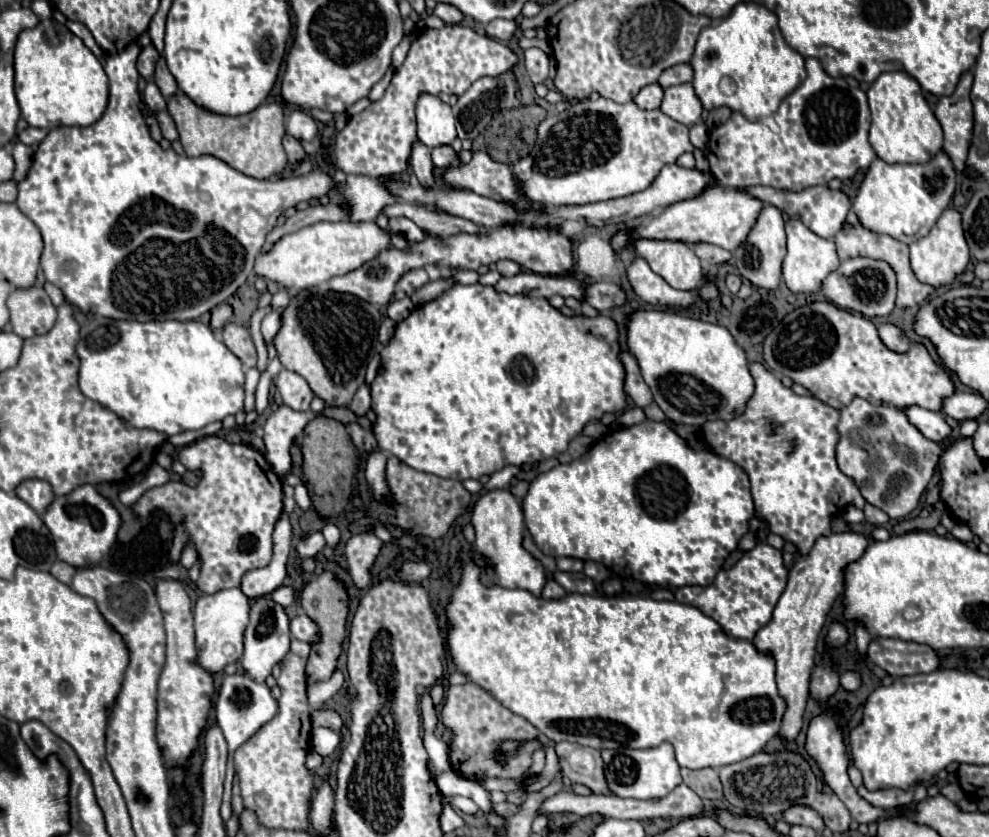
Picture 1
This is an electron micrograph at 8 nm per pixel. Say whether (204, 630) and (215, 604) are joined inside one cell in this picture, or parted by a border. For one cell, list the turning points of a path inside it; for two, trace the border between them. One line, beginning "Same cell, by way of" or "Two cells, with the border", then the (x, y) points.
Same cell, by way of (212, 619)

